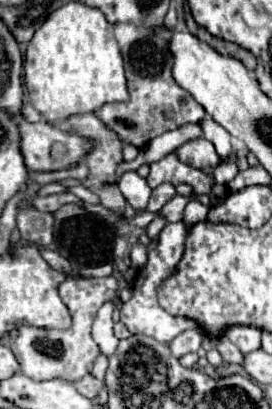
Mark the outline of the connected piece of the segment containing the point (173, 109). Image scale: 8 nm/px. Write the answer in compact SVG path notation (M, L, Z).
M149 33L147 37L121 47L125 59L125 77L131 93L129 103L109 103L103 105L95 115L113 129L121 141L131 145L147 145L153 137L165 131L179 129L185 123L199 123L205 117L205 109L181 89L173 75L173 53L169 51L169 39L165 35Z

